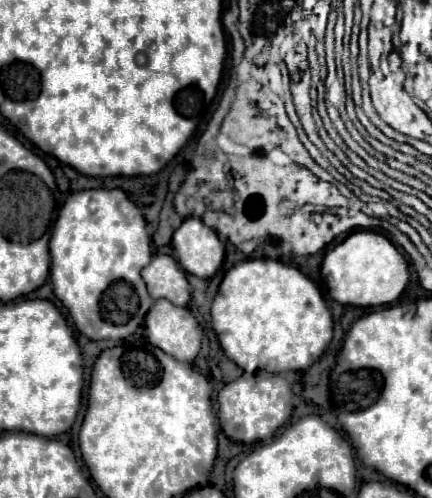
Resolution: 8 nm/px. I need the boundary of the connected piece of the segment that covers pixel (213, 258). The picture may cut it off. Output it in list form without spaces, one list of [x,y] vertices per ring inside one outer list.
[[[188,217],[172,235],[172,249],[178,263],[200,279],[212,277],[224,259],[224,245],[216,231],[206,227],[202,219]]]

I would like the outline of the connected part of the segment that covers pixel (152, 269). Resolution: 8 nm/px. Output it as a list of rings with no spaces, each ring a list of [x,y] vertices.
[[[154,255],[152,261],[142,269],[144,283],[152,299],[168,299],[174,305],[188,305],[190,285],[180,265],[170,255]]]

